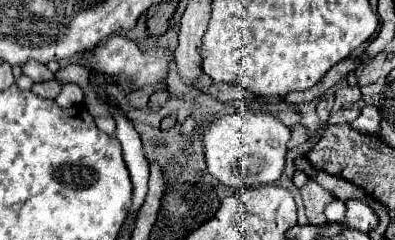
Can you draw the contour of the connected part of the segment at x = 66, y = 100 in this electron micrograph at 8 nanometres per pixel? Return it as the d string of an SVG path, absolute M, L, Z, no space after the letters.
M63 85L59 95L55 97L57 105L67 107L67 105L79 105L83 101L83 91L79 85Z

